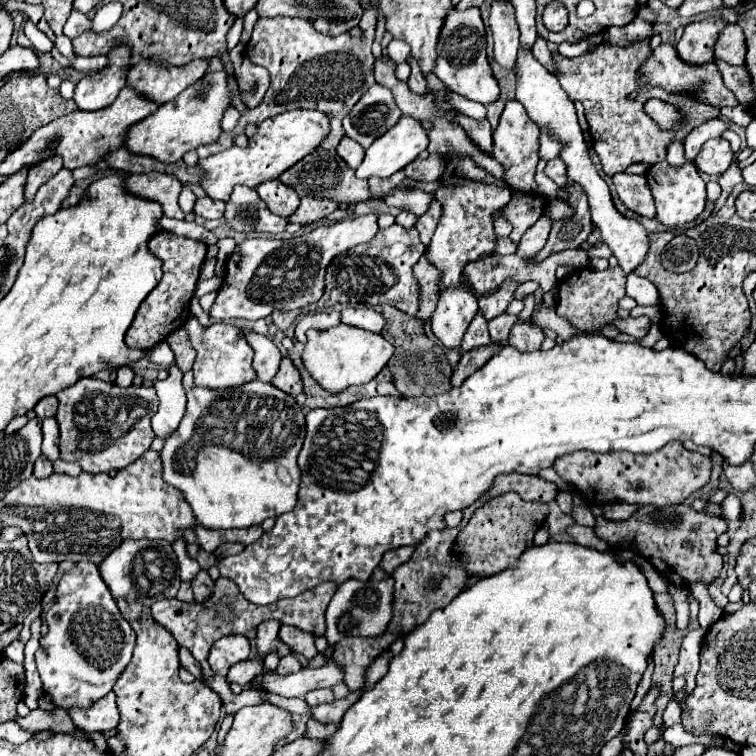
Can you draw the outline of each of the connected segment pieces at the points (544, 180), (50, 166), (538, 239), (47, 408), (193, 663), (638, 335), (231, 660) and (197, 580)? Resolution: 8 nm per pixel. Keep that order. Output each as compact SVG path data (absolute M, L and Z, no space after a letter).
M546 161L538 163L538 171L536 171L536 183L538 183L538 191L540 195L548 197L548 199L556 199L556 183L552 183L546 173L544 173L544 165Z
M56 155L48 157L48 161L44 159L36 165L32 165L30 173L28 173L28 181L26 181L26 201L32 199L38 191L38 187L42 183L46 183L50 177L54 177L56 171L60 171L60 169L62 169L62 159L56 157Z
M544 211L540 221L522 235L522 239L517 245L516 254L523 259L534 257L546 245L548 233L550 233L550 219L546 217L546 211Z
M44 397L44 399L34 407L38 419L46 419L46 417L56 415L56 409L58 409L58 399L56 399L56 397Z
M180 647L180 665L186 667L196 679L202 679L202 667L200 667L200 663L186 649L182 649L182 647Z
M626 317L626 319L618 319L616 321L616 327L622 331L622 333L628 333L632 335L634 339L642 339L644 335L648 335L648 329L650 329L650 319L648 317Z
M228 635L212 645L208 661L216 675L226 677L228 669L238 661L248 659L248 655L250 655L250 641L244 635Z
M200 571L200 573L190 581L190 585L192 585L192 591L194 591L194 599L196 599L196 601L204 601L204 597L208 597L208 593L212 593L214 581L210 579L208 571Z

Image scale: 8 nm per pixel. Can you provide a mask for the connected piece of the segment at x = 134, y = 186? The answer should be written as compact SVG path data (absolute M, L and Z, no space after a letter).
M158 171L136 173L126 179L126 189L134 195L142 195L144 199L160 201L166 217L184 219L184 213L178 205L178 195L180 195L182 185L176 175L158 173Z

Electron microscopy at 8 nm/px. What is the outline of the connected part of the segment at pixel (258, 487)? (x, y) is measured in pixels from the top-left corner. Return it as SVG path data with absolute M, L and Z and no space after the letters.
M252 381L248 385L222 391L194 387L186 395L186 413L180 427L166 439L162 463L164 481L184 493L198 523L208 529L252 527L260 525L268 517L278 517L280 513L292 511L298 501L302 475L296 457L306 437L306 413L296 399L262 381Z

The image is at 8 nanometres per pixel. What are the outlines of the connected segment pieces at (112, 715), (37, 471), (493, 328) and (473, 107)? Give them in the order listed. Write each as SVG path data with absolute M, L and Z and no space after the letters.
M108 693L106 697L96 701L96 705L92 705L86 711L74 709L70 713L70 717L72 717L72 721L80 729L84 729L88 733L112 731L112 729L118 727L118 721L120 721L120 711L118 711L118 705L116 705L116 695Z
M40 455L34 465L34 477L40 479L40 477L48 477L48 475L52 475L52 463L44 455Z
M502 313L494 319L488 321L488 329L490 329L490 337L494 343L508 343L508 333L510 333L510 327L514 325L518 317L516 315L510 315L510 313Z
M454 92L448 93L447 99L457 111L465 115L474 117L474 119L484 119L487 117L485 107L478 102L468 100Z

